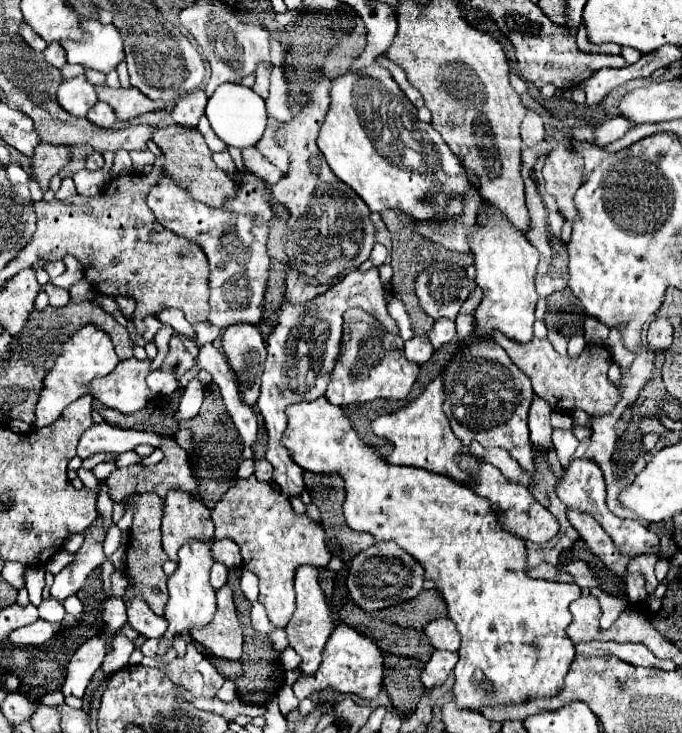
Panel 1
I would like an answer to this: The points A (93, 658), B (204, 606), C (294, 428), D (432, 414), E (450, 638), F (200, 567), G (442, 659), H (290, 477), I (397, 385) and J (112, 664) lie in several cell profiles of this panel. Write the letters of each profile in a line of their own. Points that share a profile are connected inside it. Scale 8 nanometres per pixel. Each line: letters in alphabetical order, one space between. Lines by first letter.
A
B F
C
D
E
G
H
I
J

